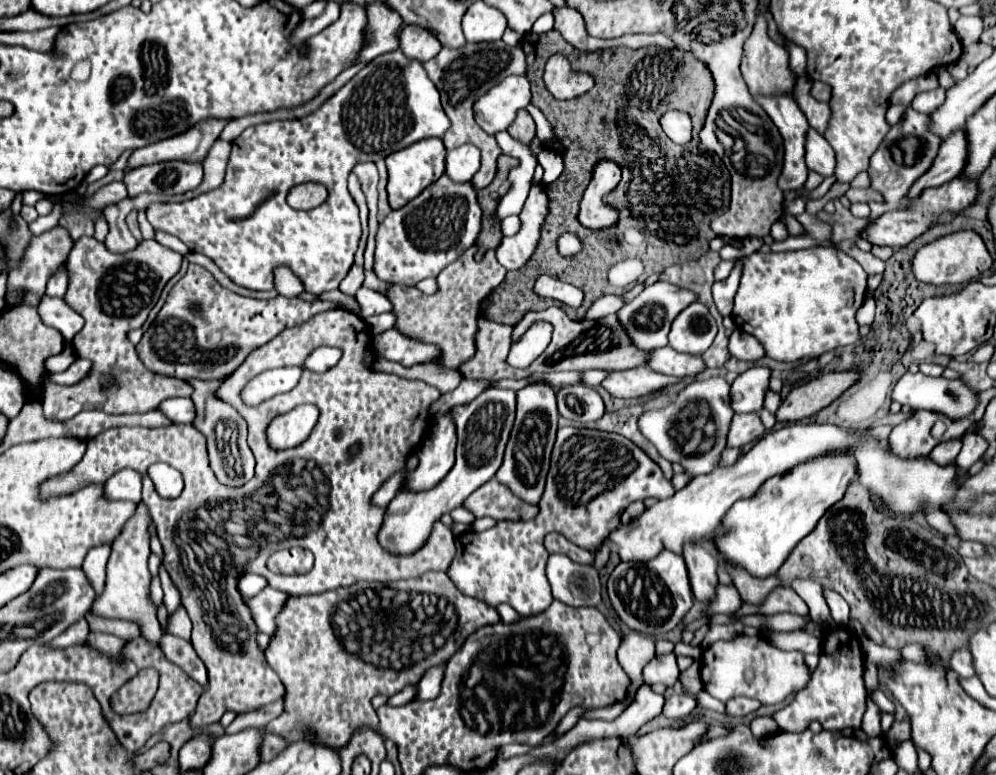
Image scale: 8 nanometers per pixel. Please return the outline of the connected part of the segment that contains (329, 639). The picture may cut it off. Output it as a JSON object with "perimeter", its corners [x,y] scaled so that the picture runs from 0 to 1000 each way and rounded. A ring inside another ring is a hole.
{"perimeter":[[[429,739],[425,742],[423,747],[411,747],[411,750],[395,750],[395,752],[358,752],[358,755],[352,755],[352,757],[346,757],[346,760],[336,760],[336,763],[326,763],[326,765],[316,765],[316,768],[292,768],[284,783],[282,783],[282,791],[278,794],[276,804],[278,804],[278,814],[276,819],[272,822],[268,837],[266,837],[266,848],[268,848],[268,855],[278,866],[278,871],[282,874],[282,879],[286,881],[288,886],[288,894],[286,894],[286,917],[268,935],[270,943],[276,943],[276,946],[282,946],[282,951],[296,956],[296,951],[300,951],[300,946],[306,941],[306,938],[312,938],[318,948],[318,954],[326,961],[332,961],[332,964],[342,964],[350,956],[352,946],[356,938],[360,935],[370,935],[374,938],[379,946],[383,948],[381,943],[381,929],[378,923],[378,917],[372,910],[372,902],[377,897],[397,897],[401,894],[403,889],[407,889],[409,884],[417,884],[421,881],[423,871],[433,863],[433,861],[439,861],[439,858],[449,858],[449,853],[455,848],[455,843],[459,843],[463,837],[463,832],[467,830],[469,819],[473,819],[479,809],[485,809],[485,806],[495,806],[495,804],[501,804],[503,796],[499,791],[497,783],[481,775],[481,773],[475,773],[475,770],[469,770],[469,768],[463,768],[459,763],[459,757],[451,750],[451,745],[447,739]]]}

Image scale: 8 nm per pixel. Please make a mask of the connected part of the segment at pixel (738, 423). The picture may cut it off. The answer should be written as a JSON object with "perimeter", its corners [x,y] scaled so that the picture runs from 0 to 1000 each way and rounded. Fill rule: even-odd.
{"perimeter":[[[760,533],[738,535],[732,548],[732,559],[730,559],[730,577],[746,579],[752,572],[760,569],[766,559],[768,559],[768,551]]]}

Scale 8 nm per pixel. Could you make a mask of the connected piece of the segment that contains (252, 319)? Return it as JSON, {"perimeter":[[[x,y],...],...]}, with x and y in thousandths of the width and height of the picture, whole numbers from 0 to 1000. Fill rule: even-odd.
{"perimeter":[[[190,342],[186,357],[182,357],[174,373],[168,381],[166,394],[162,396],[162,401],[158,404],[156,414],[152,417],[152,422],[144,430],[144,437],[138,445],[138,458],[144,466],[144,471],[148,476],[152,476],[154,481],[160,484],[168,484],[168,486],[178,486],[182,492],[190,492],[190,489],[202,489],[202,492],[216,492],[222,486],[232,484],[246,463],[248,458],[262,448],[264,443],[272,440],[276,432],[280,432],[284,425],[288,422],[298,422],[306,414],[310,414],[314,406],[322,404],[322,401],[330,401],[336,399],[338,391],[332,388],[302,388],[302,386],[288,386],[284,381],[278,381],[274,386],[252,386],[252,383],[242,383],[226,370],[222,370],[216,357],[202,342]],[[192,391],[202,394],[200,404],[192,404]]]}

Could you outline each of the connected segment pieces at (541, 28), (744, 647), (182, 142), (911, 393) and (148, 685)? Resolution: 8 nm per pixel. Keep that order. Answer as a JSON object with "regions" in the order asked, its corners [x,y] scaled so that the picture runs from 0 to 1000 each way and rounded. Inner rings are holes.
{"regions":[[[[547,17],[547,19],[543,19],[539,27],[537,27],[537,32],[535,32],[535,40],[537,43],[549,43],[549,40],[553,40],[555,37],[555,32],[557,32],[557,27],[555,27],[555,19],[553,17]]],[[[740,819],[732,827],[720,827],[704,845],[704,876],[708,892],[722,905],[730,905],[740,897],[748,897],[764,905],[766,910],[784,907],[790,897],[804,892],[812,876],[814,863],[808,858],[804,840],[780,837],[772,825],[752,827],[750,819]]],[[[204,156],[184,172],[182,177],[172,177],[170,182],[160,182],[142,192],[136,192],[128,208],[126,223],[144,213],[154,213],[162,208],[188,208],[188,210],[204,210],[212,187],[220,177],[222,166],[228,156]]],[[[911,479],[901,492],[895,512],[897,512],[897,517],[903,517],[905,523],[913,523],[915,528],[941,530],[941,533],[951,535],[957,543],[973,538],[983,520],[983,507],[977,499],[973,499],[969,492],[955,492],[949,486],[933,486],[933,484],[927,484],[925,479],[921,479],[921,481]]],[[[154,862],[142,865],[138,874],[126,881],[113,899],[111,910],[117,920],[138,920],[150,912],[154,897],[158,893],[160,870]]]]}

